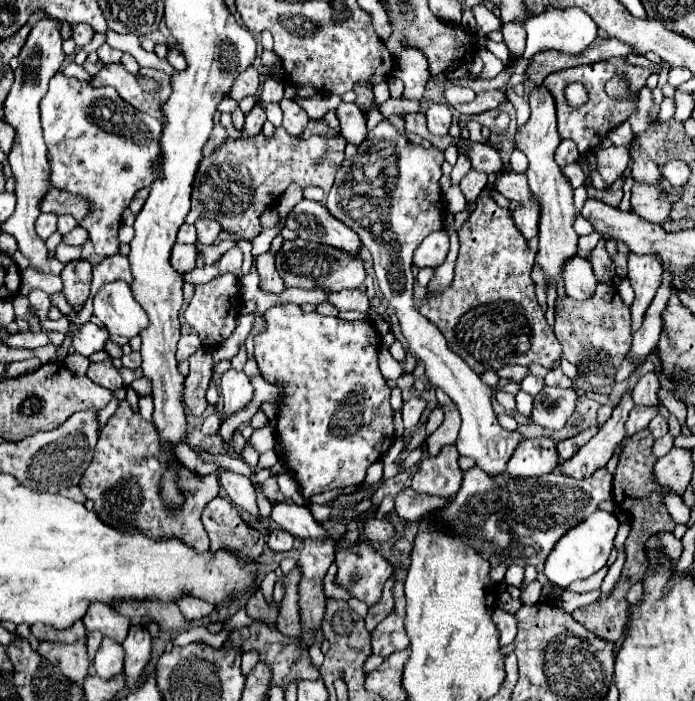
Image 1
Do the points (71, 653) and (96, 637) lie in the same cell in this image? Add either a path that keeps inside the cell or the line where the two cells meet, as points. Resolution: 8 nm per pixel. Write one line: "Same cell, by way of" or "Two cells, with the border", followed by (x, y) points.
Two cells, with the border (86, 643), (87, 653), (89, 656), (89, 671), (87, 673), (87, 677)

